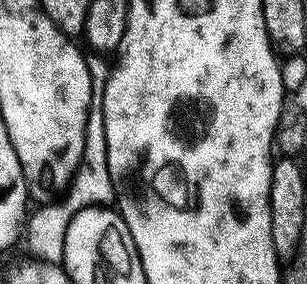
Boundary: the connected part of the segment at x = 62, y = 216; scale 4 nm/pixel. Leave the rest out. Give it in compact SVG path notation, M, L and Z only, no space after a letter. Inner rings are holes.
M95 95L91 99L91 109L87 113L87 130L85 131L85 147L83 159L79 170L75 172L75 178L67 187L67 192L61 199L38 206L35 214L32 212L25 221L25 241L27 237L27 249L36 261L48 261L54 265L63 260L63 244L65 235L69 231L69 223L82 209L92 207L107 207L116 200L115 184L109 175L109 163L107 162L107 144L105 143L105 123L103 122L103 98Z

